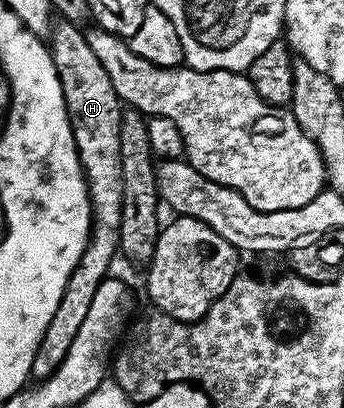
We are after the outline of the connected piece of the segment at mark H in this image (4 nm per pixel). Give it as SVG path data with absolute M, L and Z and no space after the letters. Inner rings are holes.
M57 21L50 35L50 49L58 80L62 84L62 96L66 100L78 160L88 185L92 231L88 233L88 243L74 272L70 272L70 280L66 280L62 300L58 300L58 308L46 327L46 336L42 336L38 352L34 352L31 377L36 380L50 377L58 364L66 360L66 352L70 352L70 344L74 344L74 336L78 336L78 328L82 328L86 320L90 304L98 292L98 284L109 277L112 257L117 257L120 249L122 224L122 156L118 141L122 109L120 97L114 92L114 84L110 84L110 76L106 76L106 68L102 68L98 56L94 56L87 33L77 23Z

